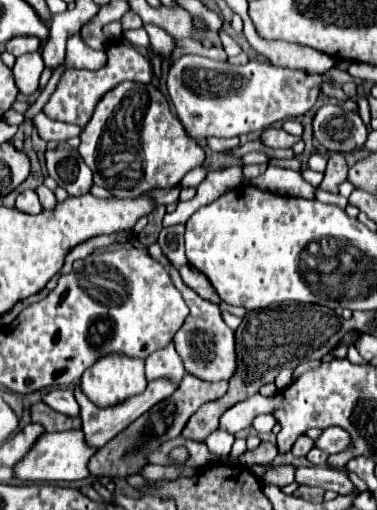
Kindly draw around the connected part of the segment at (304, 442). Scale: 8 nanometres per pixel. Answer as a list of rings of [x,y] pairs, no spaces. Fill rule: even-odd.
[[[303,434],[303,436],[299,436],[297,442],[293,444],[293,450],[291,450],[291,452],[293,452],[295,456],[305,456],[313,446],[315,446],[315,440],[311,440],[309,436]]]

